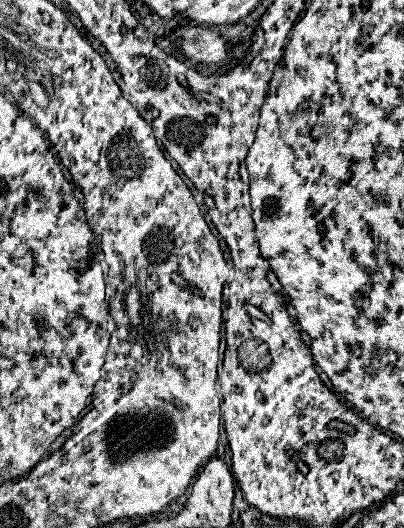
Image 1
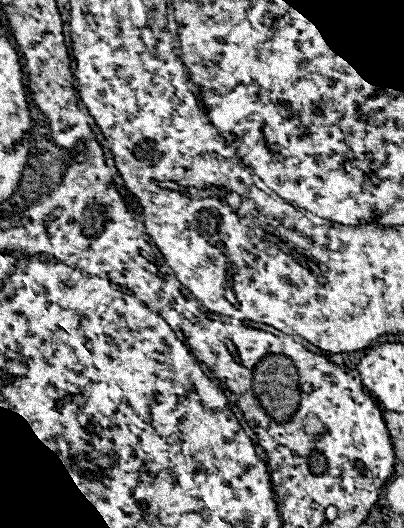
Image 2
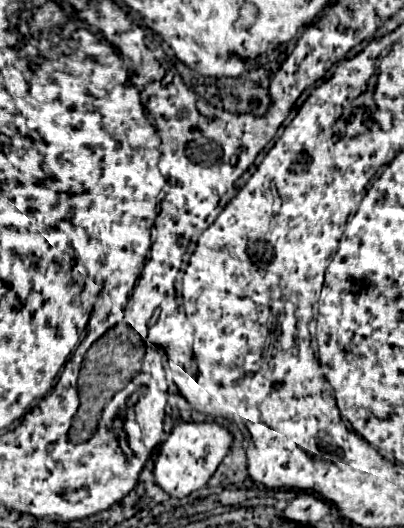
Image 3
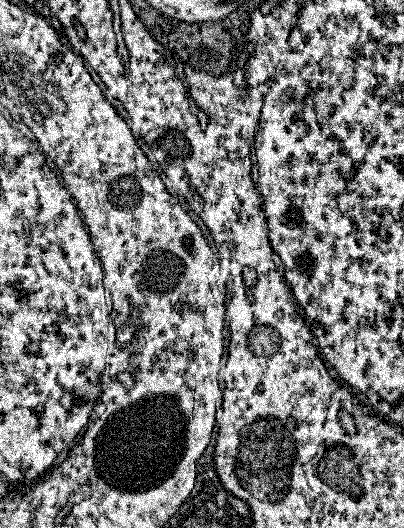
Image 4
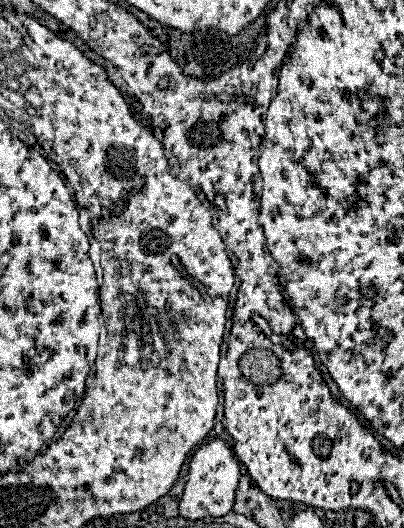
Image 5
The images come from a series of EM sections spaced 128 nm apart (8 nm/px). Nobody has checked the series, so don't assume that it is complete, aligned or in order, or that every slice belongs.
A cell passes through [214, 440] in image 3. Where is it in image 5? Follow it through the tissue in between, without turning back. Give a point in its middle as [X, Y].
[210, 491]

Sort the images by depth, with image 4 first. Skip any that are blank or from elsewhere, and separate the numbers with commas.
4, 1, 5, 2, 3

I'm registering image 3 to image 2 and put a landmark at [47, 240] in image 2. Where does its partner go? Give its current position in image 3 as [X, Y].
[175, 116]

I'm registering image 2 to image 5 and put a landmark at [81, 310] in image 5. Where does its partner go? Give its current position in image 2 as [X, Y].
[307, 196]

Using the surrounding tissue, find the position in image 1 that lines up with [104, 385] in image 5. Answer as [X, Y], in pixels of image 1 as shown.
[108, 392]

